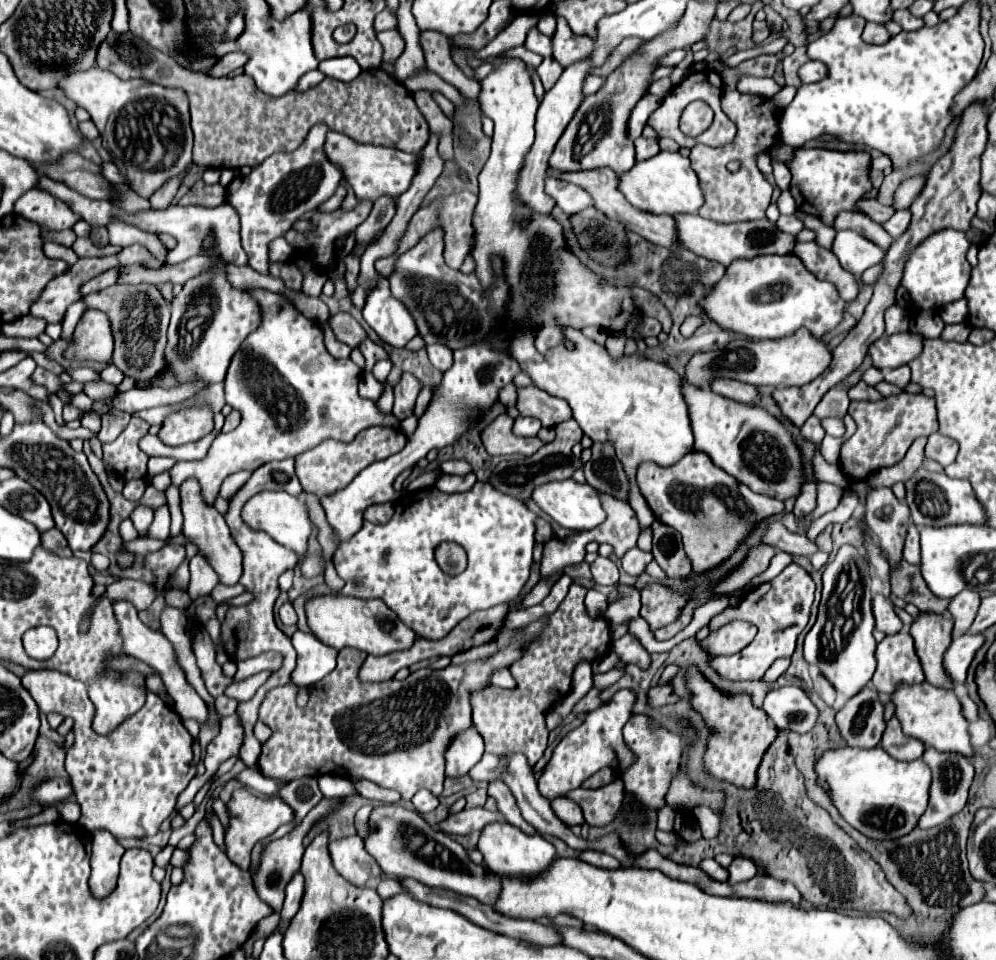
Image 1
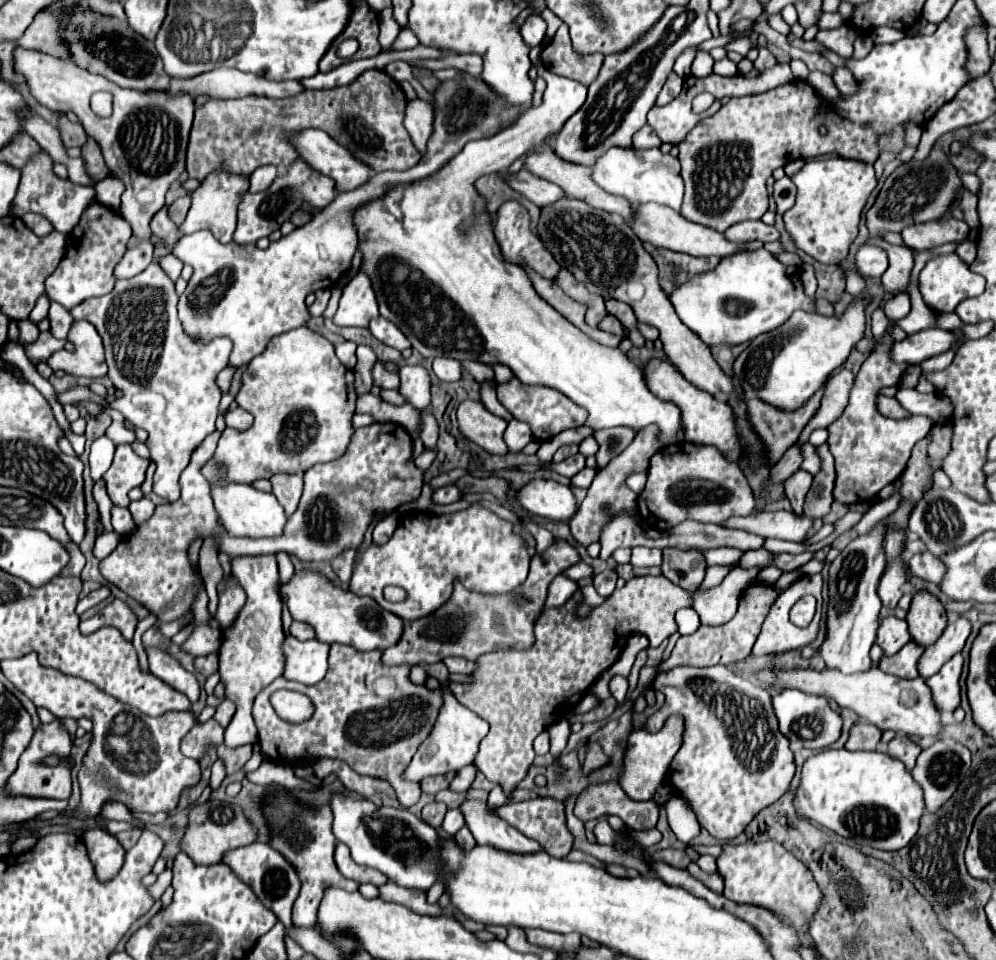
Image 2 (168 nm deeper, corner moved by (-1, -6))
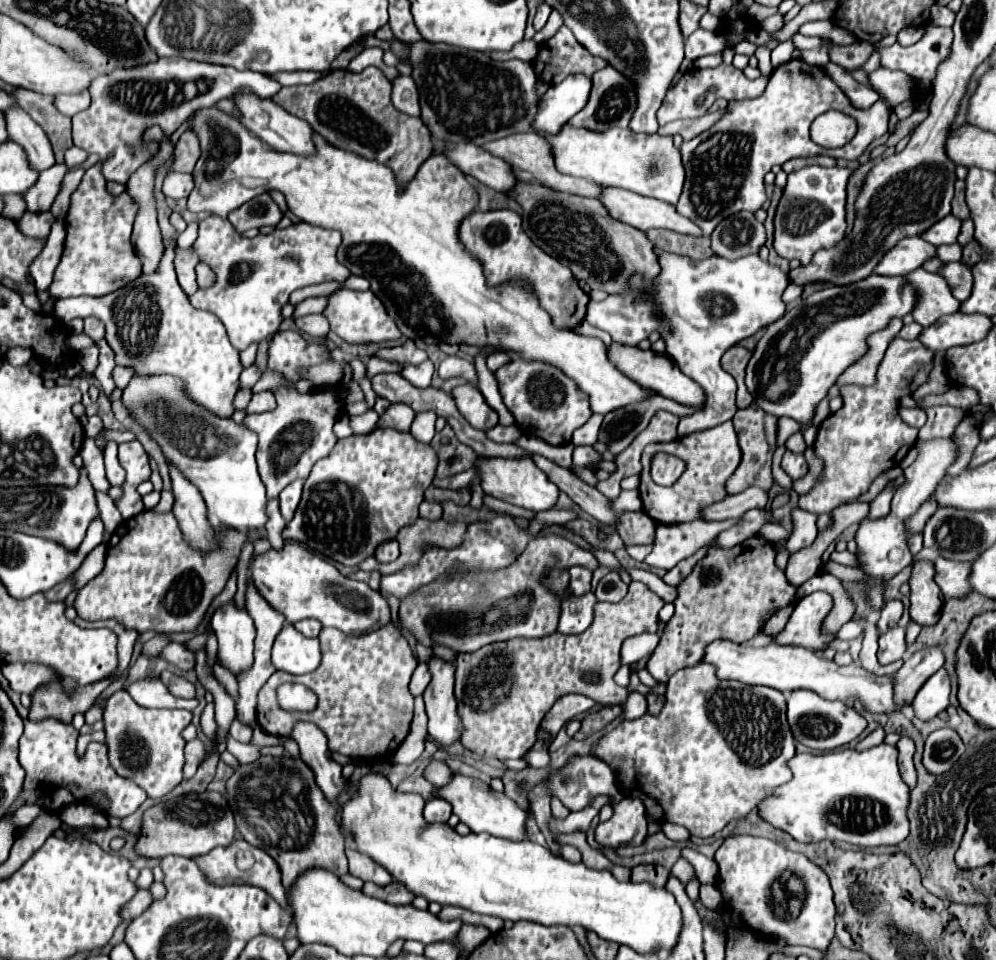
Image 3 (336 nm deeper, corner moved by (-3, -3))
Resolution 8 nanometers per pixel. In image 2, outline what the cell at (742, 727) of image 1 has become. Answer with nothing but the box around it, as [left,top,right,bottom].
[646,666,794,838]

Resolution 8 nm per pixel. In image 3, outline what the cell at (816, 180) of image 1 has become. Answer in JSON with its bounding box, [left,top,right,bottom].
[774,167,852,265]

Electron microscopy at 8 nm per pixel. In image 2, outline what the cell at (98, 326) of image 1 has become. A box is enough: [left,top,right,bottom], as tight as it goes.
[48,320,106,380]

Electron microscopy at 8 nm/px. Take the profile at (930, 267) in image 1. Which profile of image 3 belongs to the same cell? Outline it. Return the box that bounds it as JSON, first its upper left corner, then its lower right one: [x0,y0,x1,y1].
[942,263,972,303]

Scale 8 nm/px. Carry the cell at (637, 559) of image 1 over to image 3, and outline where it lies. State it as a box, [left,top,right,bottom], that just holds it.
[644,519,738,571]

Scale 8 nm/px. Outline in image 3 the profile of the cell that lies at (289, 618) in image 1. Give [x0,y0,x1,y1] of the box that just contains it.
[294,619,322,637]

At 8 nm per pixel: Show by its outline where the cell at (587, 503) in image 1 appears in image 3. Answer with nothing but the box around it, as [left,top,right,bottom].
[476,457,558,513]

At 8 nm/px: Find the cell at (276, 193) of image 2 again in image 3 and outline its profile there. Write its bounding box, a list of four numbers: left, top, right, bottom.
[228,193,282,233]

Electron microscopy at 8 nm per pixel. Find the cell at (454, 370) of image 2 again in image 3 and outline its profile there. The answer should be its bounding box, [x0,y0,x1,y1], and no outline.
[438,357,478,383]

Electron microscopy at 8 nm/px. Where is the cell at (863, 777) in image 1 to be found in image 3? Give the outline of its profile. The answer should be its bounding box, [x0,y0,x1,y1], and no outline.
[758,743,910,847]

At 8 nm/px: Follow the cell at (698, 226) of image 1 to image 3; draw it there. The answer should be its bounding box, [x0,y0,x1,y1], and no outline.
[598,187,702,235]

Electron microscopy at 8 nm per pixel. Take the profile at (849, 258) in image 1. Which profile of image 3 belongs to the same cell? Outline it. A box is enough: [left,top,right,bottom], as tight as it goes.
[874,237,936,275]

